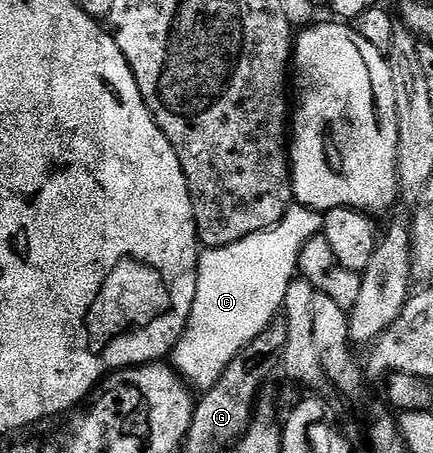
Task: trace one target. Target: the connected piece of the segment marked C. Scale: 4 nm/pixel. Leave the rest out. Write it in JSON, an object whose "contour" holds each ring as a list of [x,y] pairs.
{"contour":[[[293,204],[273,228],[262,230],[253,236],[245,236],[245,240],[237,240],[237,244],[229,244],[216,250],[207,248],[200,253],[193,312],[189,316],[185,332],[169,355],[170,365],[174,366],[184,382],[195,388],[208,388],[217,384],[230,361],[280,317],[285,292],[289,292],[289,284],[297,276],[301,248],[305,248],[305,244],[313,236],[322,232],[323,214],[320,211]]]}

